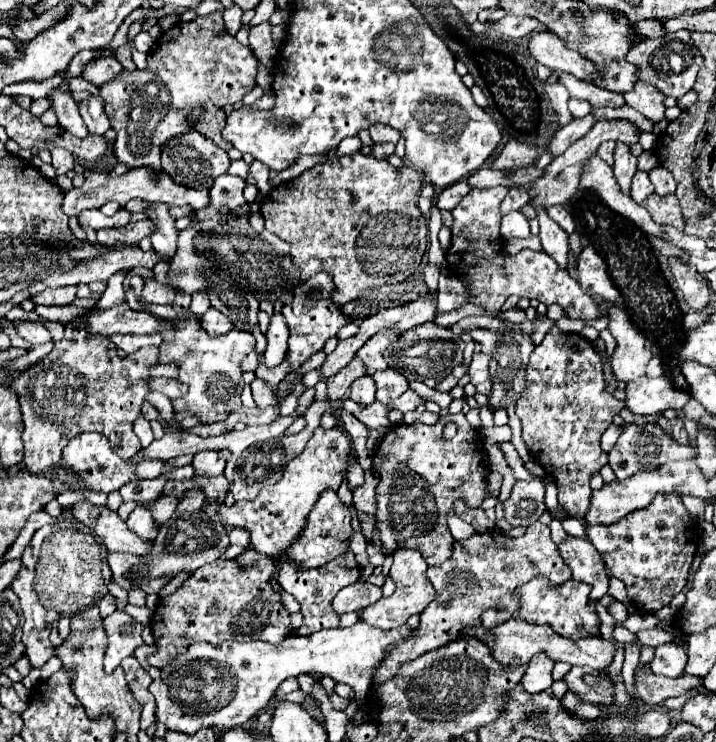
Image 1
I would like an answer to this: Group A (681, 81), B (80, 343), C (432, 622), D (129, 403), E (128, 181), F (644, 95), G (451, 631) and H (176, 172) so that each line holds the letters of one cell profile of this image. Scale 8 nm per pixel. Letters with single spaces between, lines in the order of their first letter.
A
B D
C G
E
F
H

